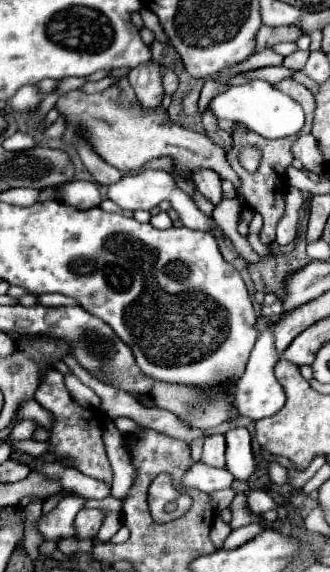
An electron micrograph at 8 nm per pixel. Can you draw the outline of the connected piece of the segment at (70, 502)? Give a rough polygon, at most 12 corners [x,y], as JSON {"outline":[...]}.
{"outline":[[80,495],[64,497],[38,521],[46,539],[74,537],[74,517],[84,507]]}

